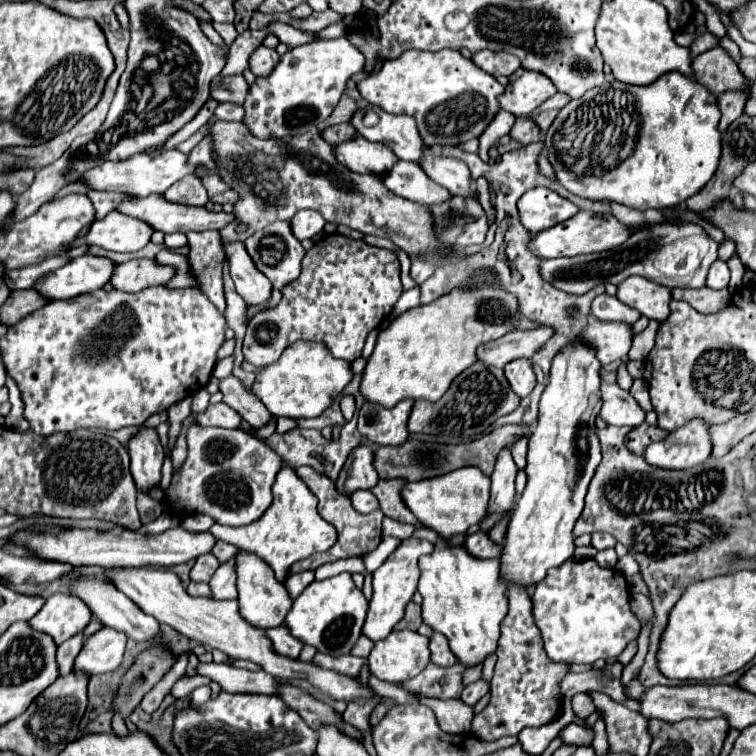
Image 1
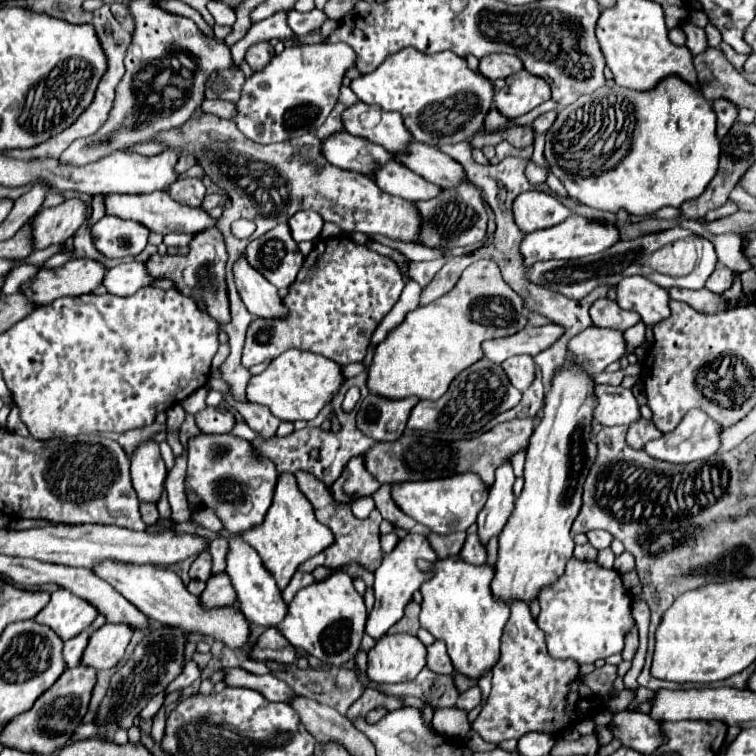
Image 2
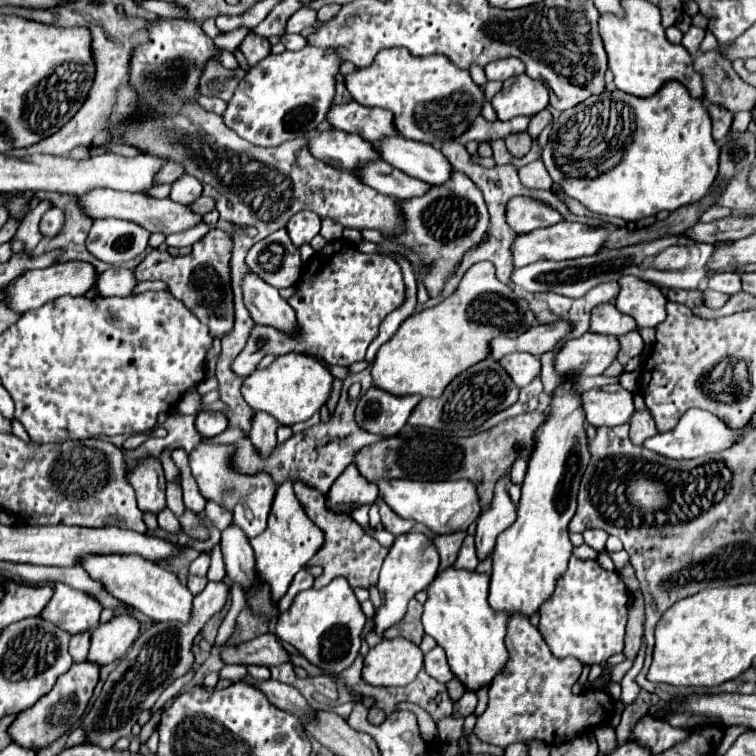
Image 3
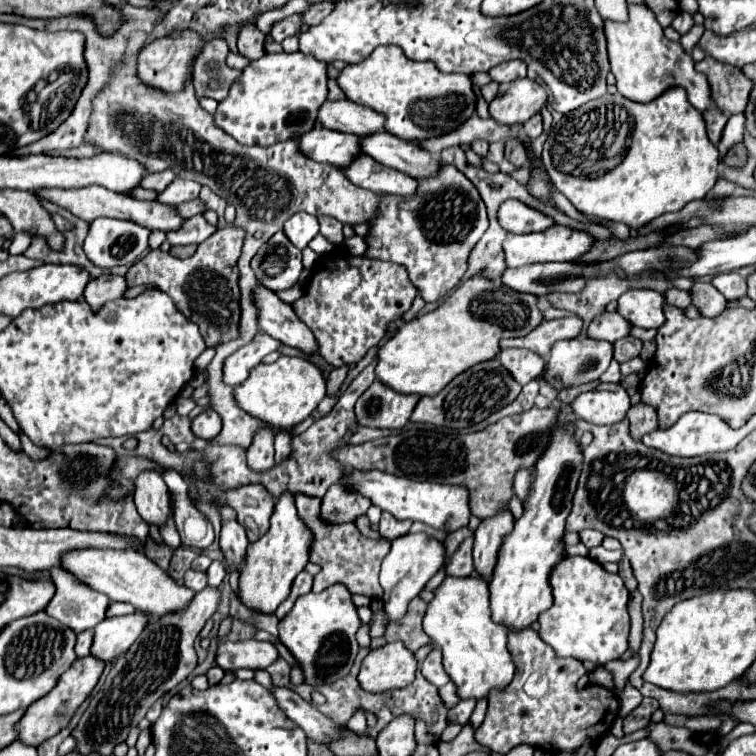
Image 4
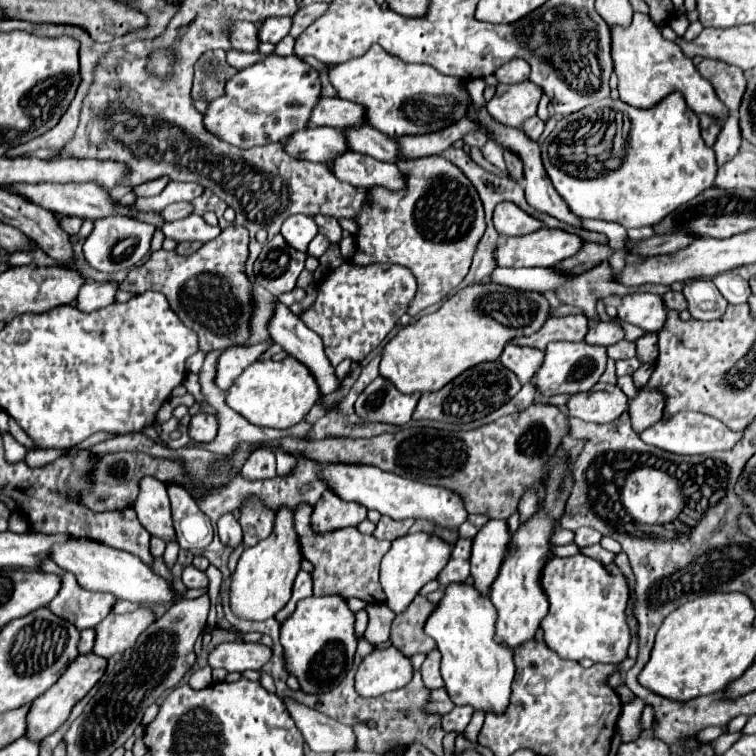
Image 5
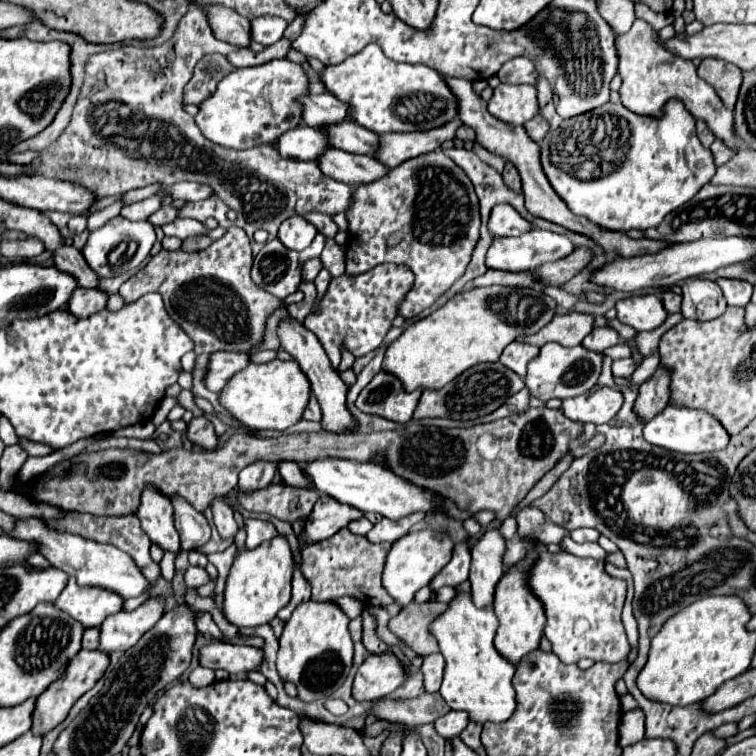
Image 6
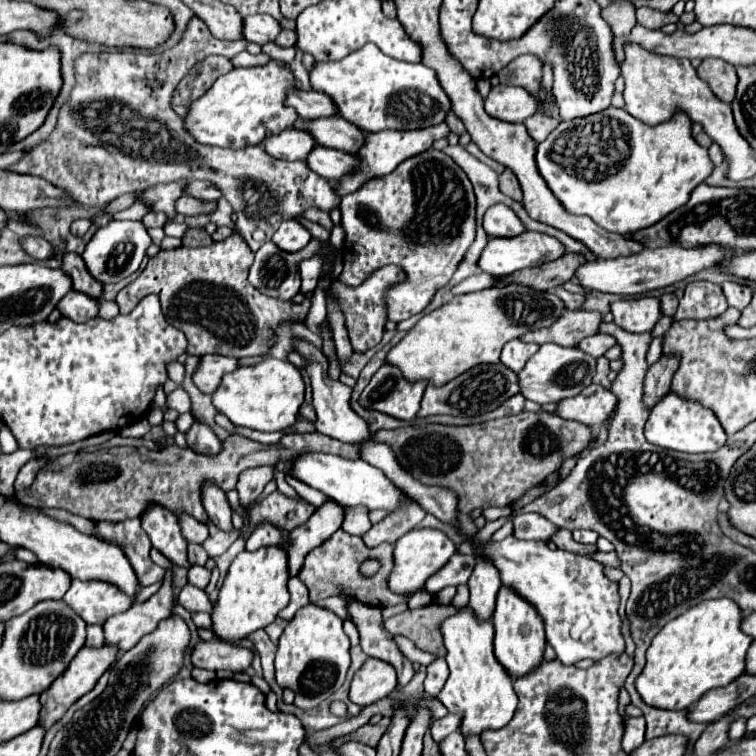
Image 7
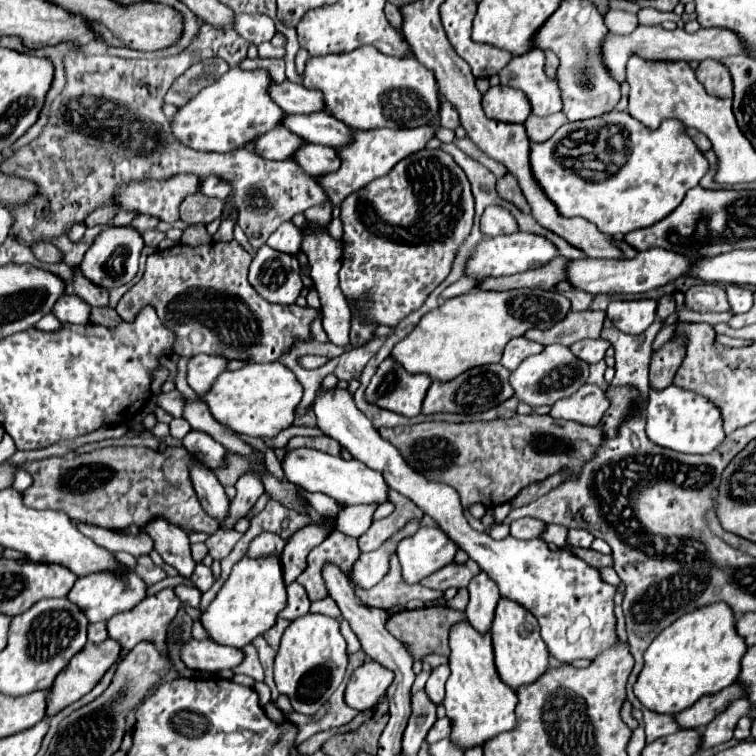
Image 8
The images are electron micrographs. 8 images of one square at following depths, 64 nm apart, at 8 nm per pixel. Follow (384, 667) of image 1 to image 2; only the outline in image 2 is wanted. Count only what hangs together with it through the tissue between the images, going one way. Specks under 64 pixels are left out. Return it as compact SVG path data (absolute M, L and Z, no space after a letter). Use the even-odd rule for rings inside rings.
M386 634L368 652L366 676L372 682L410 682L426 666L424 644L410 634Z

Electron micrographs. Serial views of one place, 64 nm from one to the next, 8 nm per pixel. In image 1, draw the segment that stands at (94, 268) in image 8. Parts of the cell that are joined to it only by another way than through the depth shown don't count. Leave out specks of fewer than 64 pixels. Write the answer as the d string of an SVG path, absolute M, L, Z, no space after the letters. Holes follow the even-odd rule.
M110 212L106 218L92 224L86 242L112 252L138 252L150 242L152 232L154 230L142 220Z

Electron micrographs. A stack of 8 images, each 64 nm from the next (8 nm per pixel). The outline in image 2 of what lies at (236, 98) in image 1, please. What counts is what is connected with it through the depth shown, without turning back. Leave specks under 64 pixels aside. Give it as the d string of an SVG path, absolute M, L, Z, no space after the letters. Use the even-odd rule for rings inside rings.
M240 68L230 70L216 70L206 80L206 98L220 98L228 102L238 102L238 92L242 90L244 74Z

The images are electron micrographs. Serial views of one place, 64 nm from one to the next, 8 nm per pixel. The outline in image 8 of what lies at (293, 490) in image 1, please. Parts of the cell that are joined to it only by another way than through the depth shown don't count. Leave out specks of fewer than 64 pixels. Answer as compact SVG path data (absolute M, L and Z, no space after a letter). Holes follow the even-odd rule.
M242 558L230 578L224 582L216 598L202 612L200 622L210 640L224 646L244 648L254 638L262 636L276 622L278 612L286 606L286 586L282 582L282 566L278 558Z

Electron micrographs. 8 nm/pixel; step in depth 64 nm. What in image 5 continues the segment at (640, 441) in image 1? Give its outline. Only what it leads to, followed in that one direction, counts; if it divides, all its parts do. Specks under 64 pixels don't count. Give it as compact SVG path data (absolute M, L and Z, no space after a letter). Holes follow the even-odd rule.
M640 388L628 408L634 430L642 432L646 426L658 422L658 418L662 418L662 410L664 410L664 394L660 390Z

